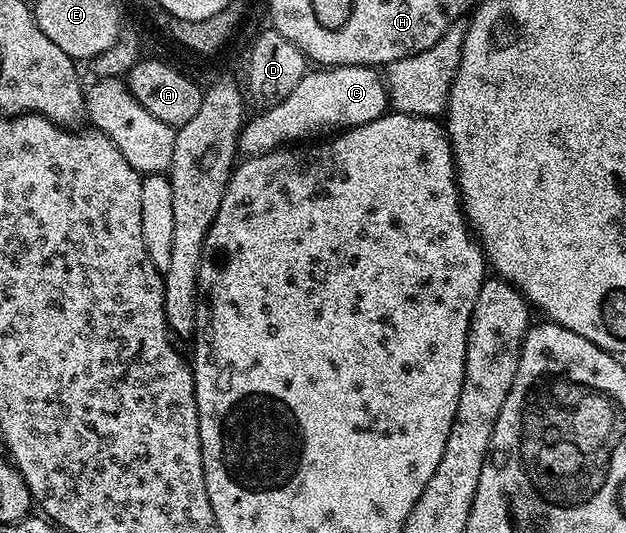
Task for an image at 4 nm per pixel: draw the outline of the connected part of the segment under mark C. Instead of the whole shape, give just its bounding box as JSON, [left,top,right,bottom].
[239,65,389,155]

